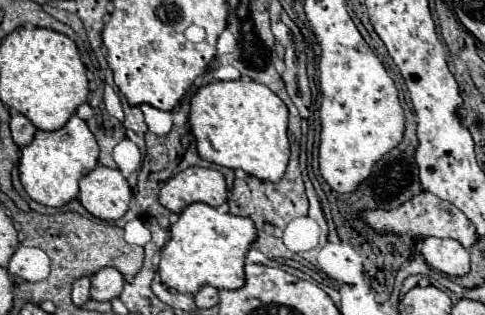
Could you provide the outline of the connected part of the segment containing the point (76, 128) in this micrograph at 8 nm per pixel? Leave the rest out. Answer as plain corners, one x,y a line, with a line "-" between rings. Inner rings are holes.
76,114
54,132
38,130
32,144
22,148
20,156
20,182
26,194
44,206
60,208
78,196
78,182
98,166
98,144
88,124

